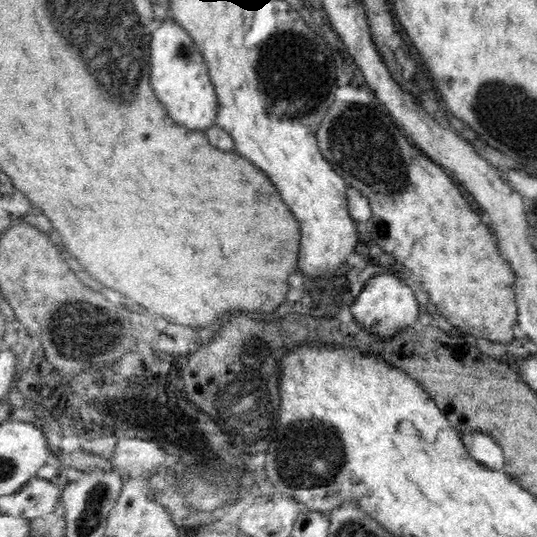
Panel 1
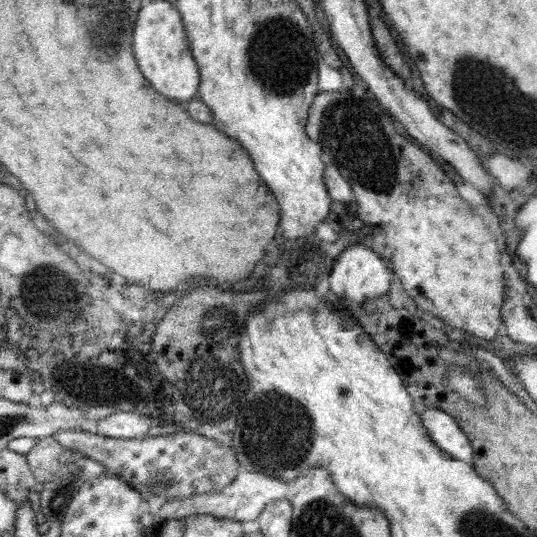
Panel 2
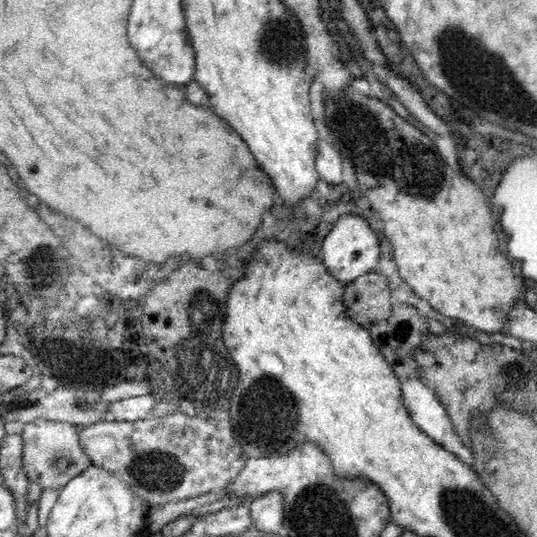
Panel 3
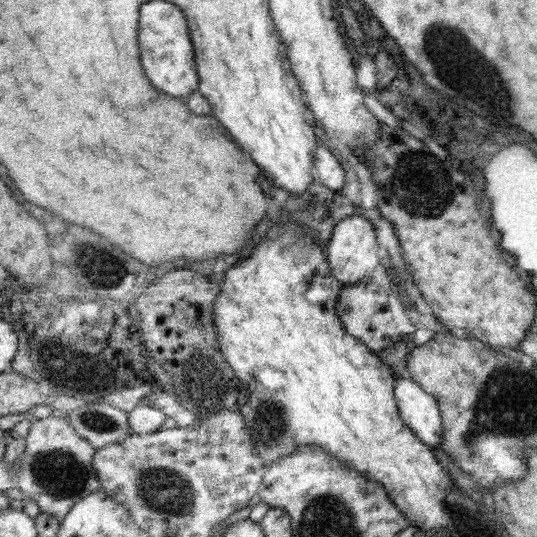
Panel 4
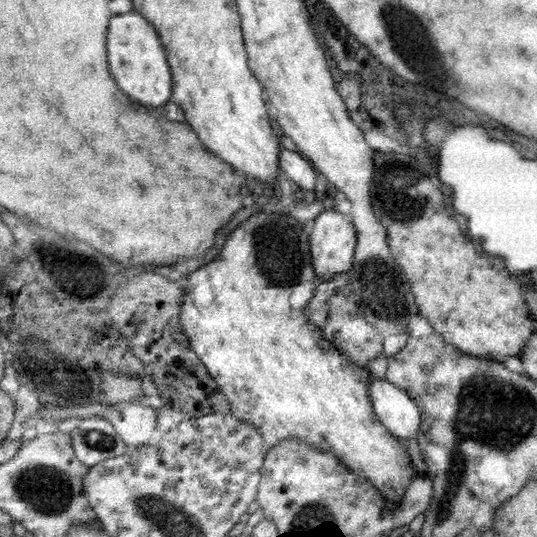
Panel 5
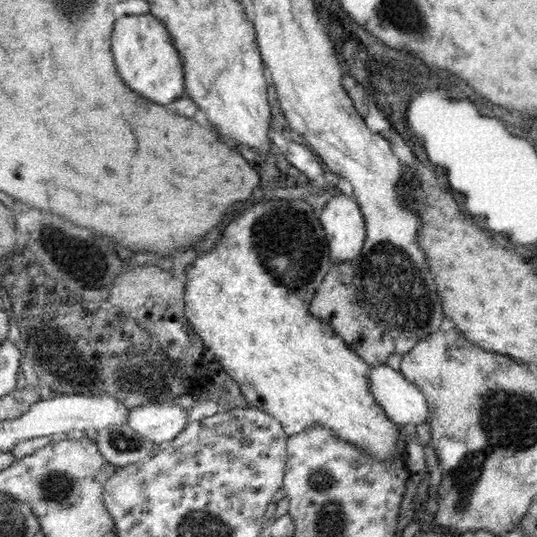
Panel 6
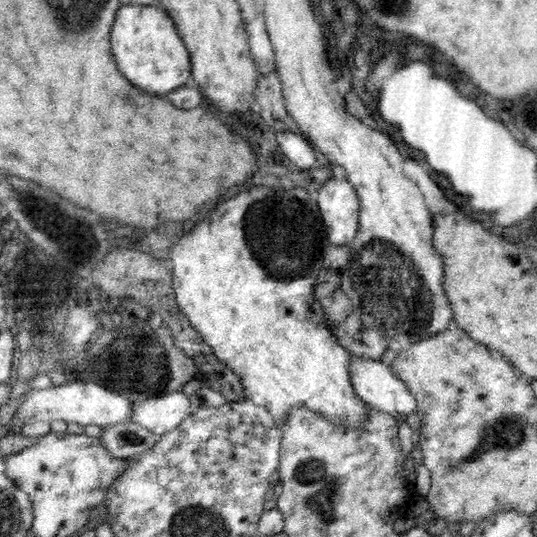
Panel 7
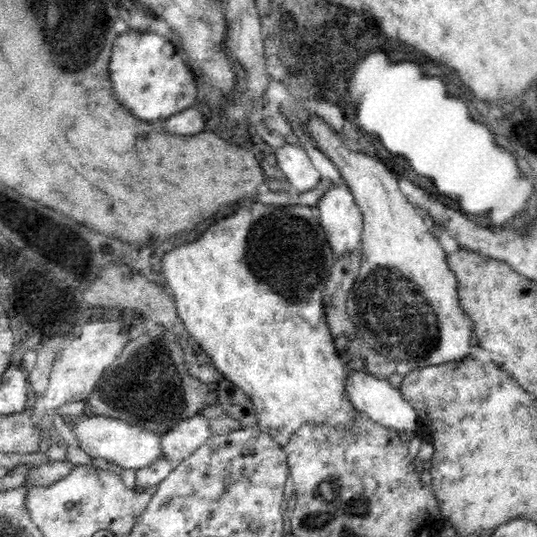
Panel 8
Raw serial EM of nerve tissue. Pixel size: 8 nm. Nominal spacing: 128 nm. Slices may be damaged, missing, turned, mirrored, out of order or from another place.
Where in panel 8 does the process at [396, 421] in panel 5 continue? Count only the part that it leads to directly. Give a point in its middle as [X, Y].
[381, 402]

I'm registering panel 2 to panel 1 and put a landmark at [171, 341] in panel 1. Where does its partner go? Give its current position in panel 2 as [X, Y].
[146, 317]

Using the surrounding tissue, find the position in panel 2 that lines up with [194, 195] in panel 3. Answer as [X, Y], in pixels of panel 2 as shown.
[198, 209]

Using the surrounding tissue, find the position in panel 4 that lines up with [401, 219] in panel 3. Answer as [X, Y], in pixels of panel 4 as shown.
[405, 231]

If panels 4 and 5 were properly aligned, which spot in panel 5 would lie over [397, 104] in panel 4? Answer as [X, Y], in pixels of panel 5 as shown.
[372, 109]

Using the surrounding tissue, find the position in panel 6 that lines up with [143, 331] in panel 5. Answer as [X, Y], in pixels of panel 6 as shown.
[157, 330]

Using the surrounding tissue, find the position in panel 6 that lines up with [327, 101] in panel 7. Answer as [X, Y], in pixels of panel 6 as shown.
[327, 105]

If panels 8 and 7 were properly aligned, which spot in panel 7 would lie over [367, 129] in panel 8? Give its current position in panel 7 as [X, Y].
[364, 106]

